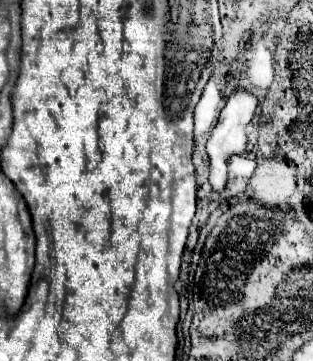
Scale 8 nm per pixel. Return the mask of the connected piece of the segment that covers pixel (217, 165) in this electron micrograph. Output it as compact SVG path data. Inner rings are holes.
M238 90L234 92L226 106L222 108L220 112L220 118L218 118L218 124L216 128L212 130L212 136L210 140L206 142L206 152L208 152L208 158L210 158L210 184L212 184L212 190L216 192L222 192L226 188L226 180L228 180L228 160L232 154L240 154L246 150L246 126L252 122L254 118L254 112L256 112L256 106L258 106L258 100L256 96L244 92L244 90Z

